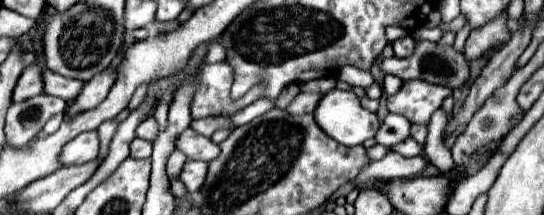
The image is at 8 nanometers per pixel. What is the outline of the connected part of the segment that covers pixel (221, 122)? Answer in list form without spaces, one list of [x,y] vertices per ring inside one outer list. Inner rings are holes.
[[[205,118],[205,120],[193,120],[191,122],[191,128],[197,130],[199,134],[203,132],[205,136],[211,136],[217,128],[221,126],[229,126],[229,128],[235,128],[227,118]]]

